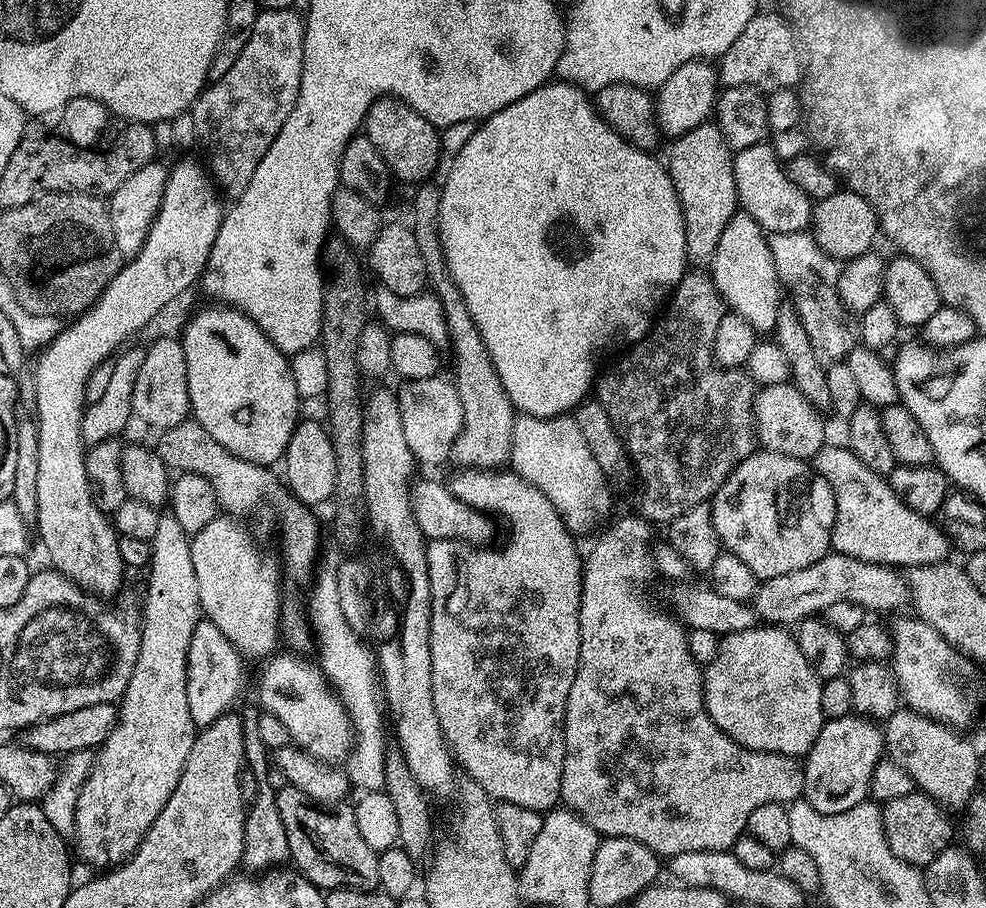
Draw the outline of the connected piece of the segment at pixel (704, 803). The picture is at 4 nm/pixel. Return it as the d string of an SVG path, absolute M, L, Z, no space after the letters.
M639 514L624 516L621 520L613 519L599 533L596 545L588 552L588 560L583 561L580 578L580 653L578 654L578 670L574 674L574 686L570 686L570 694L566 698L566 714L564 715L564 769L562 770L562 790L560 799L563 807L599 832L601 837L621 836L634 838L634 842L642 842L642 846L650 846L657 856L671 858L678 854L686 854L686 850L731 850L734 842L745 835L748 819L758 806L767 804L783 804L785 806L804 795L804 770L801 761L795 756L783 756L777 752L755 752L730 738L710 718L704 705L704 674L702 665L690 654L688 632L675 615L667 611L659 612L651 608L640 597L640 588L636 580L644 580L648 576L648 564L654 560L654 540L651 540L653 525Z

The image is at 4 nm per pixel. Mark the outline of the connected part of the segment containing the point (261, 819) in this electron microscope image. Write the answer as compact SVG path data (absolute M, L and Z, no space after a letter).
M252 708L243 709L244 722L244 759L247 771L256 776L260 783L257 786L257 797L247 805L244 813L244 858L243 867L252 874L263 874L277 866L289 863L286 830L282 827L282 818L278 815L277 789L266 784L265 779L270 772L270 749L262 742L262 734L258 730L258 712Z

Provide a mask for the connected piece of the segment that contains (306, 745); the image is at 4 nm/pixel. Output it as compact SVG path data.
M276 654L267 661L268 708L267 715L276 719L288 732L288 739L306 754L327 764L339 765L347 761L354 743L352 720L344 703L336 695L324 673L300 654L280 656Z

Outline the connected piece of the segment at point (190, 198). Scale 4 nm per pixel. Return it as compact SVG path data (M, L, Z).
M180 160L173 168L167 169L167 174L160 209L146 234L140 252L121 267L120 273L108 283L103 294L88 309L75 317L69 323L72 324L69 328L68 325L61 327L59 334L46 347L40 349L35 357L34 419L38 430L38 510L34 524L35 527L40 527L40 540L52 559L51 567L75 582L85 592L91 592L101 598L112 598L108 596L114 595L123 586L126 569L122 554L118 554L118 533L106 513L94 506L90 482L86 482L86 445L82 434L82 418L88 395L88 380L93 370L99 368L121 345L128 342L123 340L128 340L135 332L142 331L171 300L178 299L191 284L195 285L204 275L204 267L208 264L210 250L214 246L214 238L218 238L220 222L225 213L225 209L220 208L221 193L203 163L200 165L196 160Z

